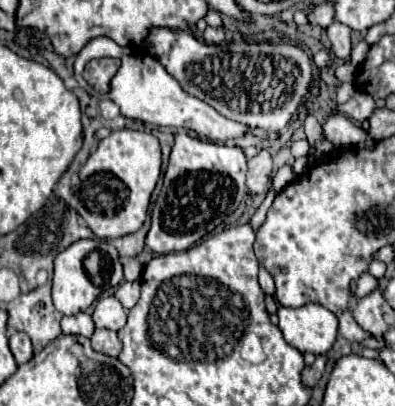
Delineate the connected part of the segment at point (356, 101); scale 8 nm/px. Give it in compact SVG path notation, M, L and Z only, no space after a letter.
M358 91L348 103L338 105L338 113L346 113L356 121L366 121L372 115L374 109L376 109L374 99L368 93L362 93L362 91Z

